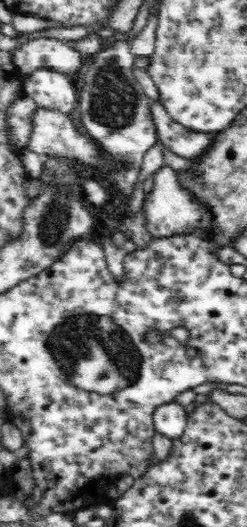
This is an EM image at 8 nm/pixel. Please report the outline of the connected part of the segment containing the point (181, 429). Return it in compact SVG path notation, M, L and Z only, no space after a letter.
M177 400L159 406L153 416L156 432L169 437L171 440L180 438L184 434L187 421L187 410Z

